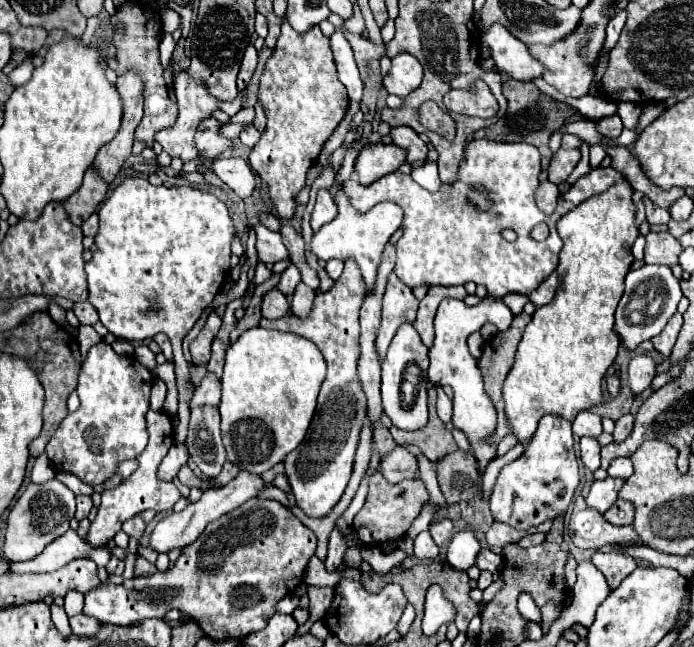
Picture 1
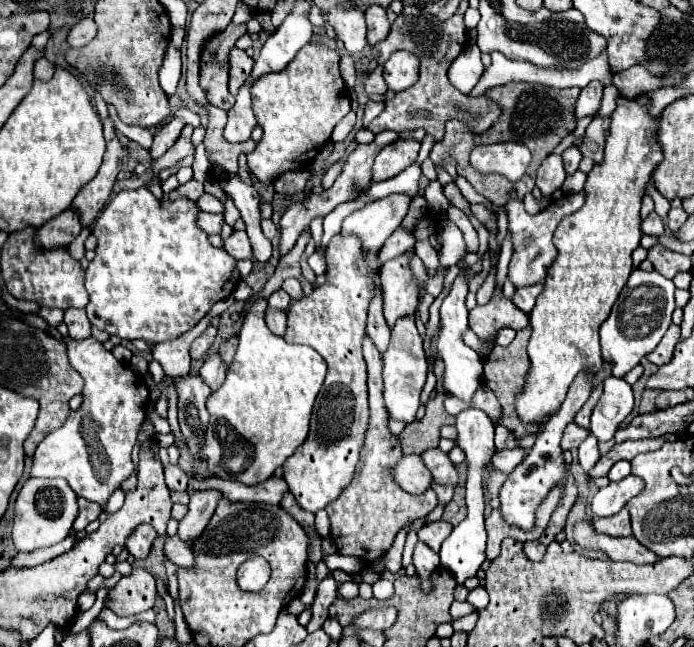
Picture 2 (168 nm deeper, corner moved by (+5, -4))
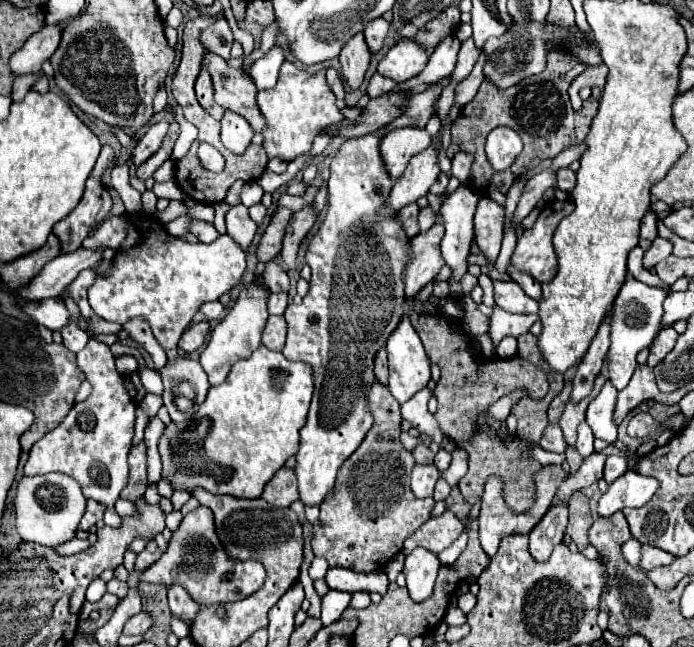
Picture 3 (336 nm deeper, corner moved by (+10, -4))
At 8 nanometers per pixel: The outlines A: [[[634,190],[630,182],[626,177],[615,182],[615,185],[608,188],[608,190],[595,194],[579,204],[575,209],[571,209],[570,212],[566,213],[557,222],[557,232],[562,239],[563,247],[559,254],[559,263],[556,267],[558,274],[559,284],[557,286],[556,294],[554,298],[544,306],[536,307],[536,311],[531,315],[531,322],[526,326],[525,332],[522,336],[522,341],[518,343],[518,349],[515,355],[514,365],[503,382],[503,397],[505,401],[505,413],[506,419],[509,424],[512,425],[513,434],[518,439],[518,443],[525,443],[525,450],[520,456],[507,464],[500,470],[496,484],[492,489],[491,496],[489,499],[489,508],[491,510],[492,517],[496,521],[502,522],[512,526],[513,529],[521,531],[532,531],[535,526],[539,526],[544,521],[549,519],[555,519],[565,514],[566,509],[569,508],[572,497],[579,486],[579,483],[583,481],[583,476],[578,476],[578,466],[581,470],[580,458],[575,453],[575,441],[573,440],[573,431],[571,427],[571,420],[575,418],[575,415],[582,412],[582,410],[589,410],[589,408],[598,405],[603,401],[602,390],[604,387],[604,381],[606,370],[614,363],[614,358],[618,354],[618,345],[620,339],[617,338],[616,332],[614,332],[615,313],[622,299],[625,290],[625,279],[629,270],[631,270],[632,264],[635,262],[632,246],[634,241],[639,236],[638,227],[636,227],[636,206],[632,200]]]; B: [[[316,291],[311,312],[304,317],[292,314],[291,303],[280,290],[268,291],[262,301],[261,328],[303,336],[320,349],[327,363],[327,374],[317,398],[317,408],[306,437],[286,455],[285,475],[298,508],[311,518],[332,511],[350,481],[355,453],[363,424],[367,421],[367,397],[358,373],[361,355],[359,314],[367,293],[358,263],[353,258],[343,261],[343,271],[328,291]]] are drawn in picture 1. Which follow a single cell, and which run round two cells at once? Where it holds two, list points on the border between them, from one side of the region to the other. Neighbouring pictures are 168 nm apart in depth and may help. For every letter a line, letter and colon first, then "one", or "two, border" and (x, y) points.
A: two, border (570, 421), (553, 413), (546, 414), (539, 420), (531, 438), (525, 443)
B: two, border (291, 311), (274, 320), (263, 317)

